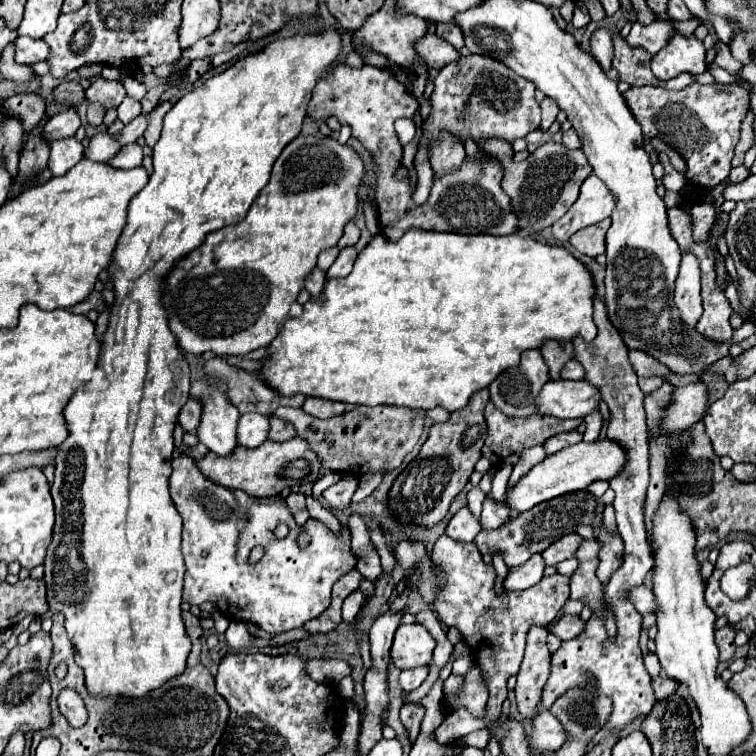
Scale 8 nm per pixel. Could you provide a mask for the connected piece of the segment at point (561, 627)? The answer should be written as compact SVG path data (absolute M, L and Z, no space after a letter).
M566 614L560 618L558 624L554 624L552 632L560 640L570 640L570 638L576 638L580 634L580 630L584 630L584 628L586 628L586 622L578 614Z

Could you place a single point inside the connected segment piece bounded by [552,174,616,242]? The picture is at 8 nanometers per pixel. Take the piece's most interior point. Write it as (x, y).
(596, 202)

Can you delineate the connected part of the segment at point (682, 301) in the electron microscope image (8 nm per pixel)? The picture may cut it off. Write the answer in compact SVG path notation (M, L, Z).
M692 254L682 256L680 274L676 278L674 304L680 310L682 322L694 328L702 316L702 298L700 298L700 268L696 258L692 258Z

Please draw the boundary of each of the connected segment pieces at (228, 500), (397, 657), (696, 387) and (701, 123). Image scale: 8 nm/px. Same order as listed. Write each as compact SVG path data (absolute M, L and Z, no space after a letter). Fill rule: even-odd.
M178 456L172 460L170 496L184 520L184 530L182 530L182 554L186 562L184 600L194 606L200 606L204 602L214 602L228 620L254 622L270 634L300 628L306 620L316 618L320 612L328 608L334 582L340 576L348 574L356 564L356 558L350 552L350 532L346 528L342 528L340 538L336 538L322 522L308 520L304 526L298 526L296 532L296 522L290 510L286 508L286 502L280 496L254 498L248 496L246 492L224 488L208 480L190 456ZM278 522L286 522L290 526L290 534L284 540L276 540L272 534ZM302 532L310 536L310 544L306 548L300 548L296 540ZM258 544L264 546L264 556L260 558L260 562L250 566L248 554Z
M402 624L396 630L390 658L398 670L410 670L430 664L434 648L436 640L422 624Z
M704 382L698 384L688 384L686 388L676 388L674 390L674 398L666 410L666 416L662 420L662 432L680 432L688 426L692 426L694 422L704 418L704 410L706 410L706 398L708 398L708 390Z
M698 82L680 92L662 86L632 86L624 92L624 100L646 138L660 138L684 158L684 176L688 182L698 188L714 188L730 174L740 122L750 110L748 90L738 84L726 84L726 92L720 92L714 86L702 86Z

